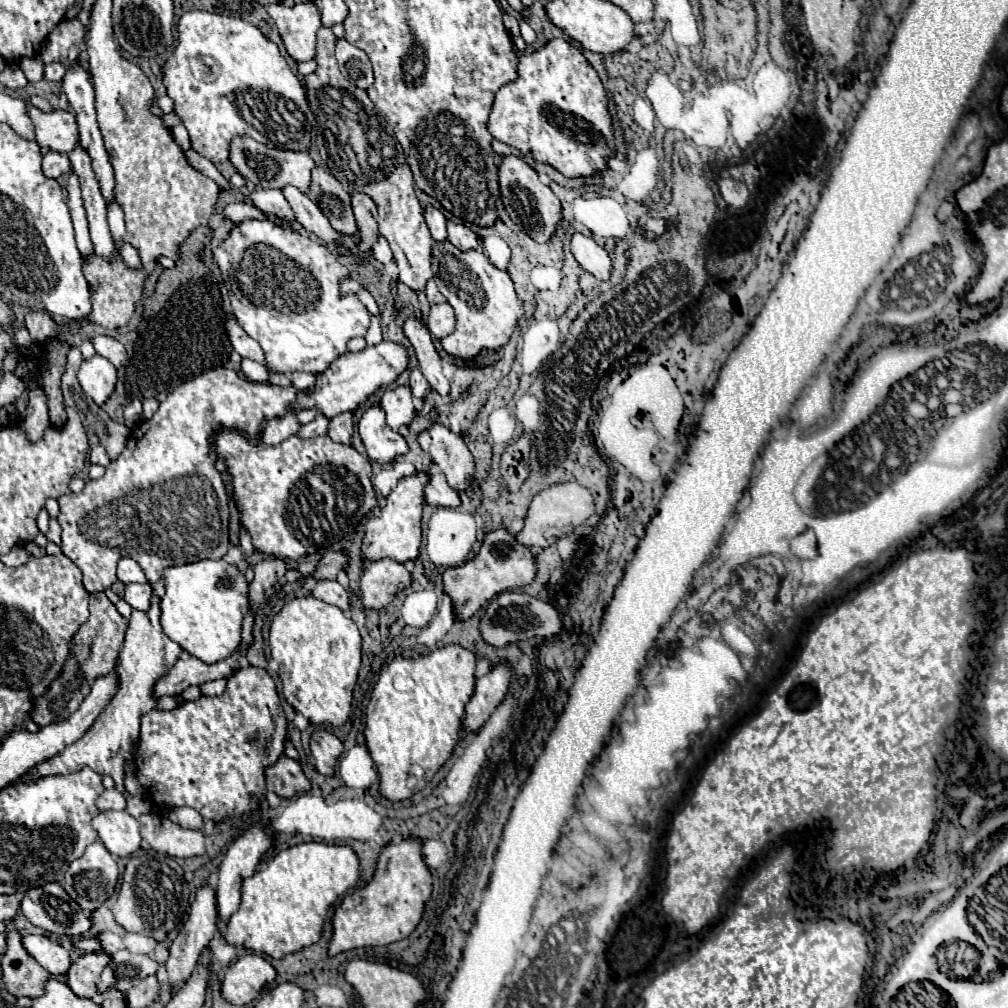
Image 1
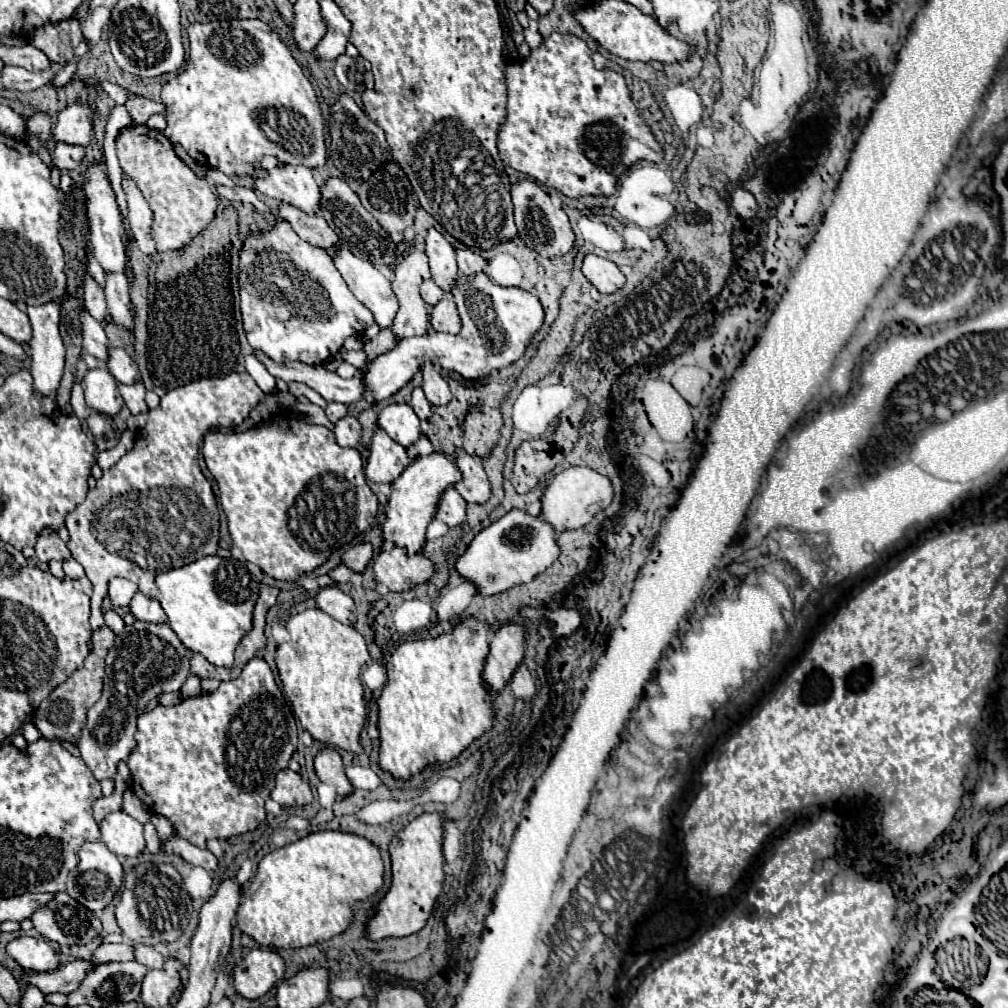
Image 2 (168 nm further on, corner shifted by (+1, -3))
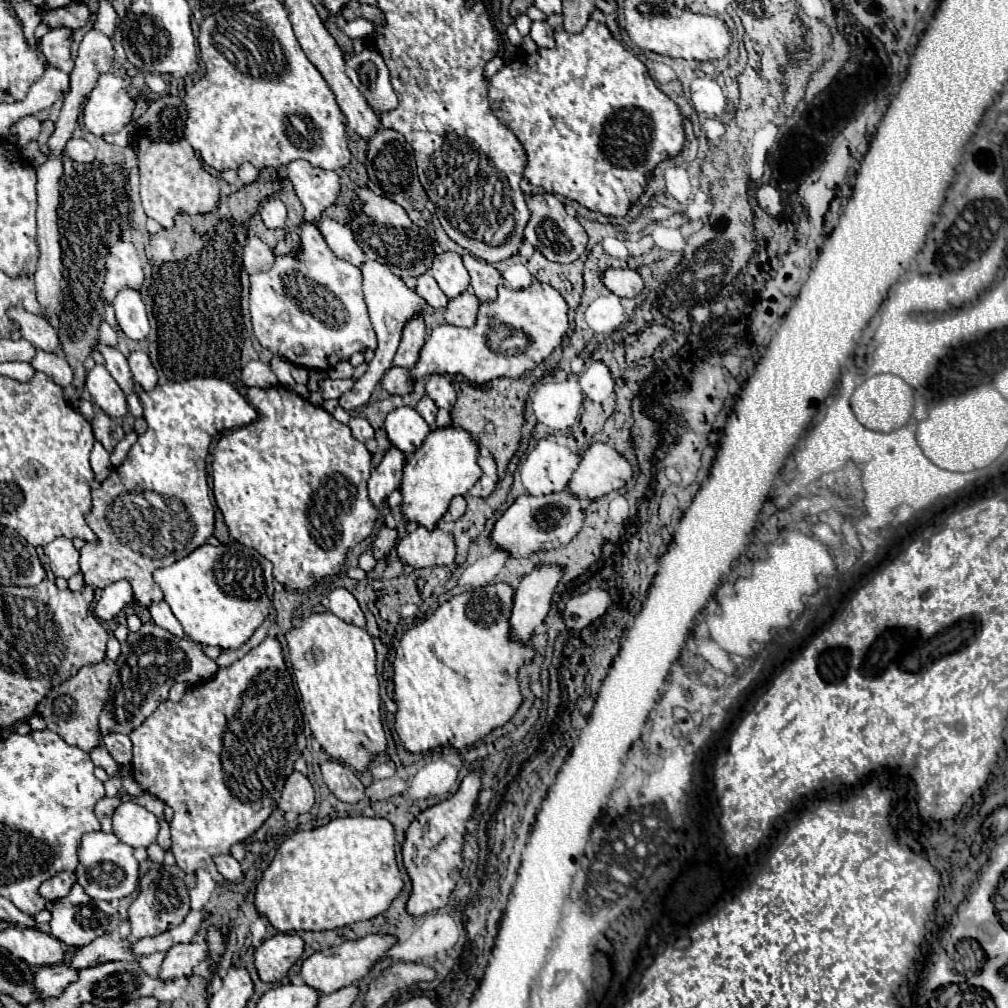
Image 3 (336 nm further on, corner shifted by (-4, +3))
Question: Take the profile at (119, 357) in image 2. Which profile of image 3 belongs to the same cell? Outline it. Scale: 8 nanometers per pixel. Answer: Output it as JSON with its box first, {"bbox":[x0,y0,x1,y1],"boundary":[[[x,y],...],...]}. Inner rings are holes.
{"bbox":[128,351,158,391],"boundary":[[[132,351],[128,355],[128,367],[132,371],[134,381],[140,383],[144,387],[144,391],[152,391],[156,387],[158,375],[156,375],[156,369],[152,367],[152,363],[144,351]]]}

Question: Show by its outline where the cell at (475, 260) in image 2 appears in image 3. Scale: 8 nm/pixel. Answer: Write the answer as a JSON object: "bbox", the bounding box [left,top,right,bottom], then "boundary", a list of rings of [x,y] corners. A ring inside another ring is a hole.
{"bbox":[464,253,502,301],"boundary":[[[466,253],[464,255],[464,267],[472,277],[470,285],[474,289],[474,295],[480,301],[496,299],[496,289],[502,283],[502,275],[494,269],[494,265],[490,265],[484,259],[478,259],[478,257]]]}

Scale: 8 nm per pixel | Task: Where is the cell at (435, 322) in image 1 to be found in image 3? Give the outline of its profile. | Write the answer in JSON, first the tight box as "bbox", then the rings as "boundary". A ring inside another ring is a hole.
{"bbox":[444,291,480,327],"boundary":[[[464,291],[462,295],[448,299],[444,319],[446,319],[446,323],[456,325],[456,327],[472,327],[476,321],[478,305],[480,305],[478,297]]]}

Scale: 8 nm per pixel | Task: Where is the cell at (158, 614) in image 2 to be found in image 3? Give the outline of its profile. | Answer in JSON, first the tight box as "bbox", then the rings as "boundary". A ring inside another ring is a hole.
{"bbox":[148,601,184,637],"boundary":[[[164,601],[152,603],[152,605],[148,607],[148,611],[150,611],[150,615],[152,615],[152,619],[154,619],[154,623],[156,623],[158,627],[162,627],[162,629],[166,629],[166,631],[178,635],[178,637],[184,635],[184,631],[182,631],[182,627],[180,627],[178,619],[172,615],[170,607],[168,607]]]}

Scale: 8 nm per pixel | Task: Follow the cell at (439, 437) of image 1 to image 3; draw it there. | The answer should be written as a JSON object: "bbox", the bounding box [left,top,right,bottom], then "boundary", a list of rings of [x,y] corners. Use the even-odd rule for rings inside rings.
{"bbox":[470,457,498,497],"boundary":[[[478,457],[478,465],[482,469],[482,477],[480,481],[470,489],[470,495],[472,497],[488,497],[494,487],[496,487],[496,481],[498,481],[498,475],[496,475],[496,463],[492,457]]]}

